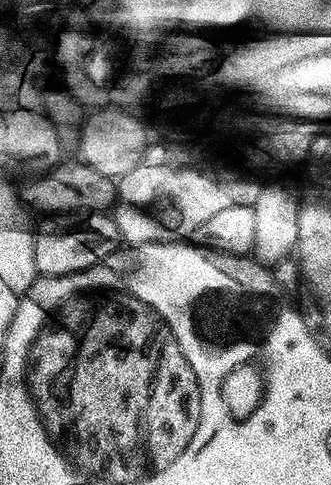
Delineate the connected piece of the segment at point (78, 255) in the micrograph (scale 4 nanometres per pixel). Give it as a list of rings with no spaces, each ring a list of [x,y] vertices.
[[[92,212],[87,215],[85,224],[80,216],[48,216],[44,223],[35,227],[34,264],[41,275],[53,278],[63,274],[73,274],[95,266],[97,262],[115,254],[118,250],[118,235],[104,212]]]

